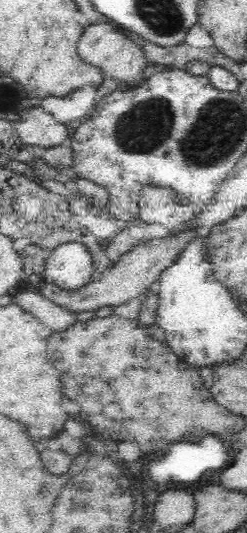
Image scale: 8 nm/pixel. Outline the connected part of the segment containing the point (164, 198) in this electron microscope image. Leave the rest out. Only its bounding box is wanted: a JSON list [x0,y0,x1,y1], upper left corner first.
[138,185,196,232]

